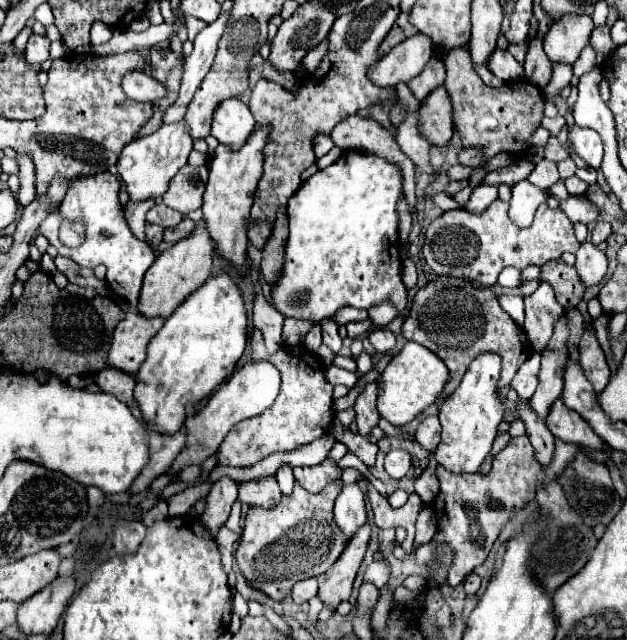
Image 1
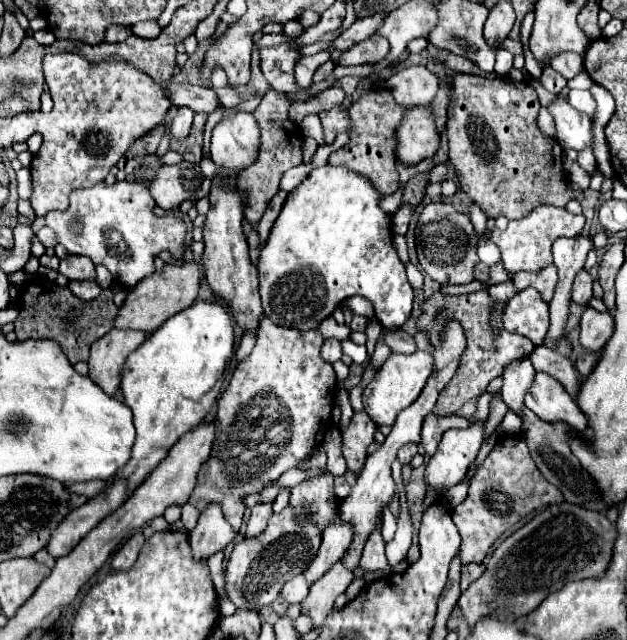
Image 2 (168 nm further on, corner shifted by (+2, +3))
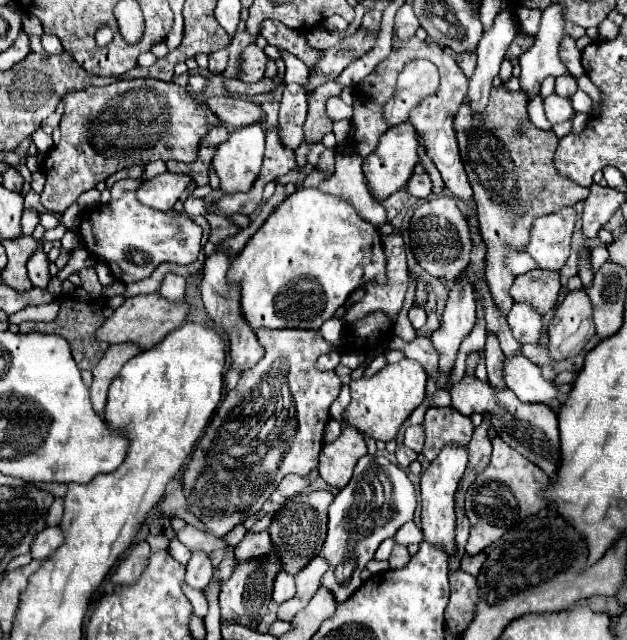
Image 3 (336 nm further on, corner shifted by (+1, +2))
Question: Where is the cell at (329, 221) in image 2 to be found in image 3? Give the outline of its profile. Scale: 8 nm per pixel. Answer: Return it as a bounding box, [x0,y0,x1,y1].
[228,188,386,330]

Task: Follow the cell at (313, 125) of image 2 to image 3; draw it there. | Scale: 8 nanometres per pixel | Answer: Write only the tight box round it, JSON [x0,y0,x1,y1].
[280,49,311,96]

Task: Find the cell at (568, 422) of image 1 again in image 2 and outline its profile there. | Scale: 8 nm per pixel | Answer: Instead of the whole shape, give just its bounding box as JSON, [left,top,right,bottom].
[525,373,587,431]

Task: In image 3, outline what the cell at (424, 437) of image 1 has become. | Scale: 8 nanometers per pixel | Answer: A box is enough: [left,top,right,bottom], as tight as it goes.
[422,406,474,462]

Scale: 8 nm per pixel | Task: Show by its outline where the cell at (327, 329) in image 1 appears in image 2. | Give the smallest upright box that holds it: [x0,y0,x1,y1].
[321,339,341,363]

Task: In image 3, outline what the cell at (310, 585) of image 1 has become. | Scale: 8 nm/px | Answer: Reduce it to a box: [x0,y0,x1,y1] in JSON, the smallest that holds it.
[272,572,294,604]

